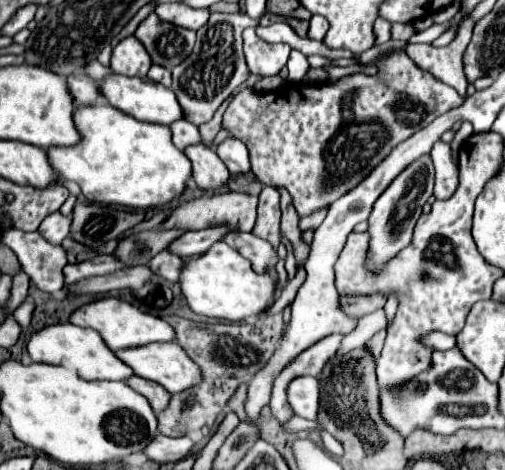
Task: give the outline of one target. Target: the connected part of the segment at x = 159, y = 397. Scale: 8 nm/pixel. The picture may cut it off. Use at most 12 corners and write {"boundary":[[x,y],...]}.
{"boundary":[[137,377],[127,383],[137,393],[145,395],[155,413],[165,409],[171,393],[159,383]]}

